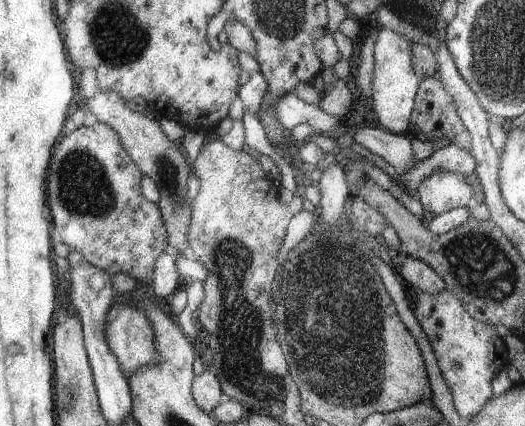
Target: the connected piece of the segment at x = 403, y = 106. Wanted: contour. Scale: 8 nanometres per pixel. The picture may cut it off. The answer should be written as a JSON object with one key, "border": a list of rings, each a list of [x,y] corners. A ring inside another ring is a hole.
{"border":[[[378,29],[373,45],[372,112],[387,132],[401,134],[411,123],[419,78],[410,64],[410,41],[390,29]]]}

